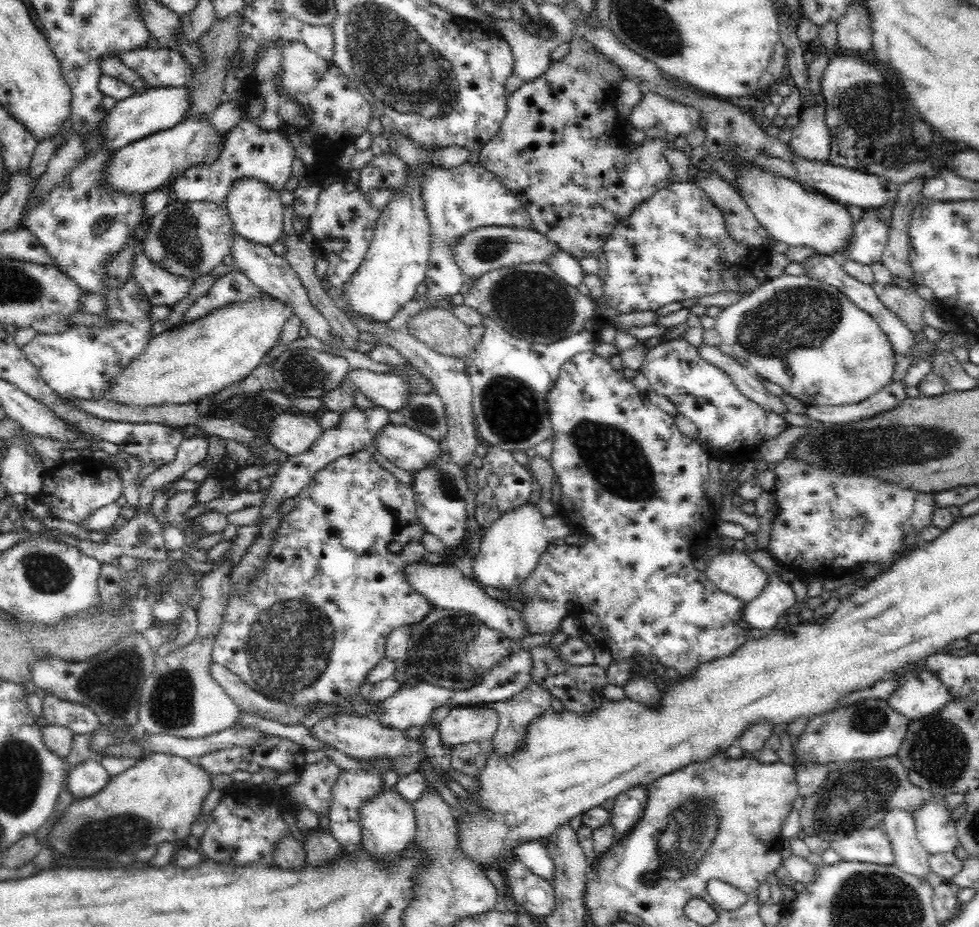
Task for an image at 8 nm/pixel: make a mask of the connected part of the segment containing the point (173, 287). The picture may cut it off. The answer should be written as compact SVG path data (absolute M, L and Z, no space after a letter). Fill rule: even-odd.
M142 251L134 253L129 276L142 289L150 304L171 306L177 303L195 286L196 280L186 280L182 276L172 276L161 265L154 264Z

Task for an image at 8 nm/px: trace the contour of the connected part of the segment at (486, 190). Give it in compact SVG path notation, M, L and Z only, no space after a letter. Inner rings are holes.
M422 164L422 168L426 170L424 206L431 226L429 263L423 280L426 290L422 298L427 304L425 310L432 311L439 308L438 304L440 302L450 300L451 296L456 296L460 292L462 284L464 284L465 276L462 274L462 269L458 267L456 259L454 259L454 246L460 242L462 236L466 236L466 233L482 227L533 227L533 224L530 224L529 213L526 212L524 205L517 200L517 197L502 185L498 178L490 172L486 172L486 169L482 166L464 164L464 166L454 168L454 170L436 170L436 168L430 168L430 166Z

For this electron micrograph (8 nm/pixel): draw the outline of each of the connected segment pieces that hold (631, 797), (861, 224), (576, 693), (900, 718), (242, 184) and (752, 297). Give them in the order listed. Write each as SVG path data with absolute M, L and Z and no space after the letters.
M646 786L618 796L612 808L609 820L614 825L614 838L620 841L621 838L634 826L641 816L644 809L648 806Z
M865 210L864 218L860 218L858 222L853 224L851 233L849 234L849 242L845 244L845 247L841 248L841 251L834 251L832 256L843 262L852 261L858 264L871 265L873 262L880 262L884 247L887 243L887 224L882 224L876 215L875 210Z
M550 643L538 644L530 650L533 655L532 682L550 691L553 697L559 698L566 709L576 713L589 713L592 709L599 709L605 699L602 691L608 684L607 674L598 664L567 664L559 656L559 648L553 648Z
M866 699L839 707L832 712L810 718L798 744L794 746L796 762L827 764L847 760L868 760L897 754L912 720L890 707L887 699Z
M238 178L226 193L223 206L232 221L233 230L246 240L269 246L283 233L282 209L286 207L280 203L278 191L256 178Z
M783 273L722 308L715 328L724 344L732 346L737 360L744 362L765 383L775 382L784 394L811 406L846 406L868 400L894 378L896 355L890 339L874 318L861 310L838 288L810 275Z

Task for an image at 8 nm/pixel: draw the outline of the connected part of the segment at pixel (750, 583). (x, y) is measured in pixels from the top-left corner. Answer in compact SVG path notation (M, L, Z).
M728 554L712 559L706 568L707 578L722 592L746 603L756 599L769 584L769 576L746 554Z

